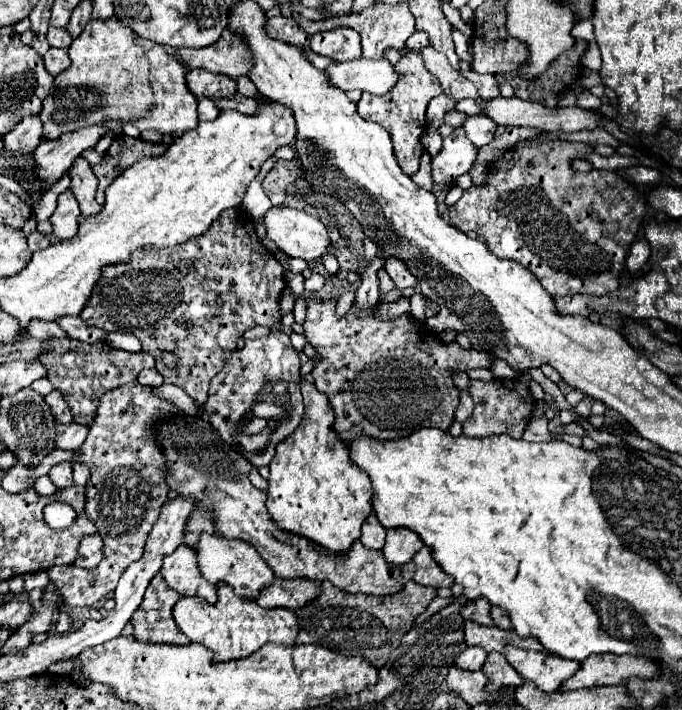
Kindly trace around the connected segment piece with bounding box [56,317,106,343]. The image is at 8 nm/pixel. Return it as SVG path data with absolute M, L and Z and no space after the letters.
M62 317L62 321L56 321L56 323L66 331L68 337L74 337L84 343L96 343L106 339L106 331L86 325L80 317Z

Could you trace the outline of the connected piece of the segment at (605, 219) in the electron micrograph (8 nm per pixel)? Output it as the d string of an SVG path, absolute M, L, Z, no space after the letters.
M536 137L518 141L488 167L486 185L464 191L450 209L450 223L464 233L476 231L494 255L522 263L552 297L618 291L620 269L646 215L646 205L640 189L622 181L616 171L574 171L574 157L590 151L592 147L570 141L538 141Z

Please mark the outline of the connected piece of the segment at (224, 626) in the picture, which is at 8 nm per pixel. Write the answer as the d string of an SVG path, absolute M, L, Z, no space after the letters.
M218 585L218 603L210 605L200 597L180 597L174 605L174 621L182 633L214 653L214 661L230 661L248 657L258 651L264 643L276 641L284 645L294 645L296 639L296 615L290 609L262 609L256 601L246 601L238 597L230 585Z

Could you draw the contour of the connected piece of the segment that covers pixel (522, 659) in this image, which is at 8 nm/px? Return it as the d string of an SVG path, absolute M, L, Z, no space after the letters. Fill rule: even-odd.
M514 645L506 649L506 659L510 665L528 681L534 681L542 691L554 693L560 689L562 681L572 677L580 663L562 659L552 653L534 653L534 651L524 651Z

